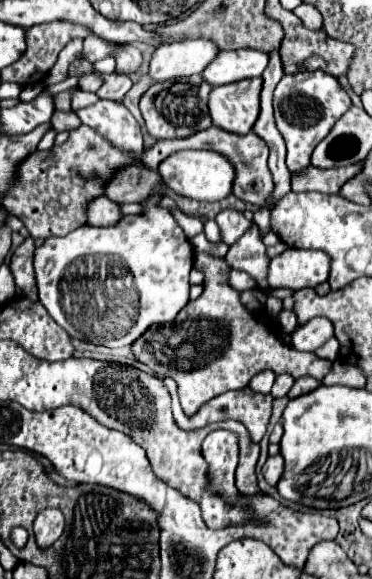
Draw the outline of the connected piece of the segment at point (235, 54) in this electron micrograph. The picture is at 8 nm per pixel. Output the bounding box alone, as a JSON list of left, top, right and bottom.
[202,49,268,87]

